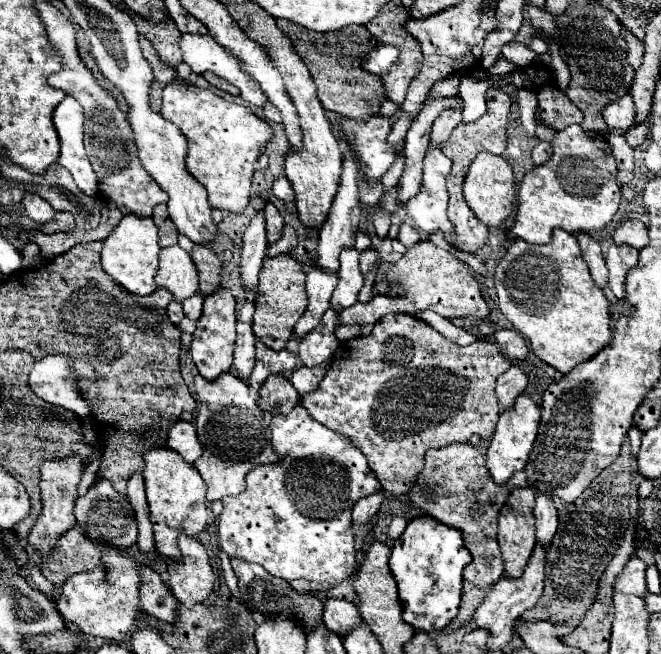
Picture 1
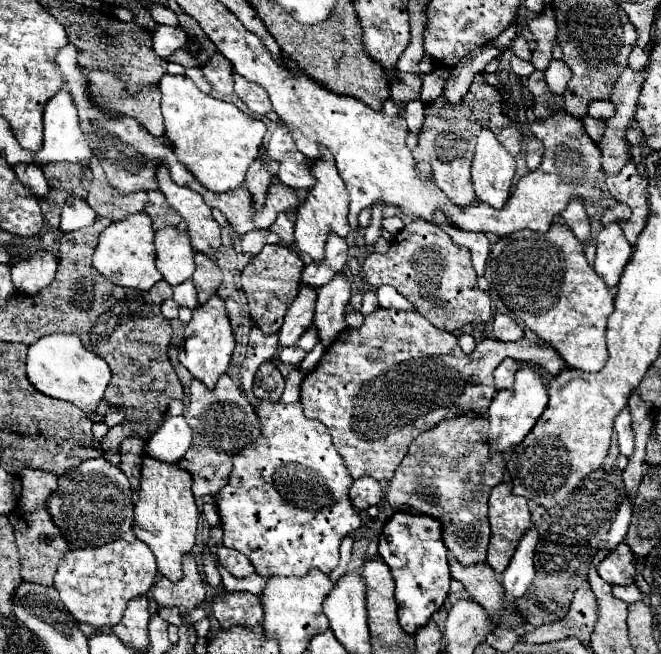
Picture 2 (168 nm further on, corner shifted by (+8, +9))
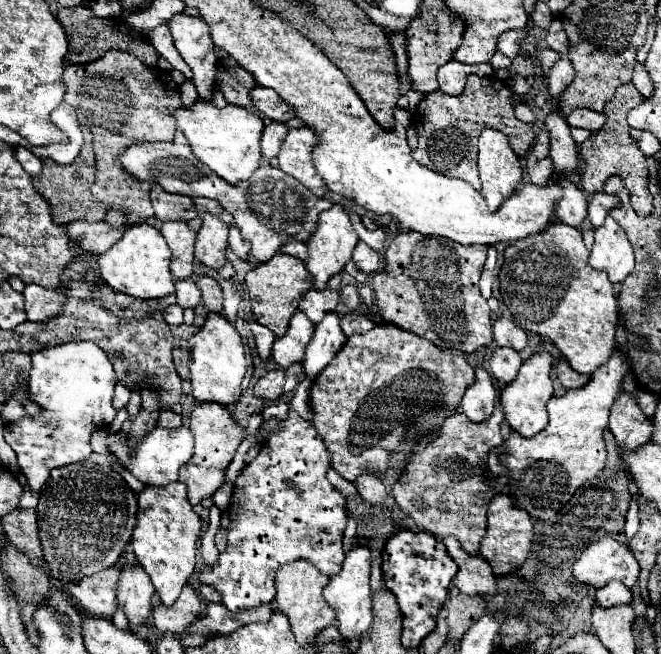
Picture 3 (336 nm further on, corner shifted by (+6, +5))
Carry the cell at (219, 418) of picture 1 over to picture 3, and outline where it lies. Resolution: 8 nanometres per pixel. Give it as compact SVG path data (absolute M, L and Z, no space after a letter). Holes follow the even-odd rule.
M198 403L190 415L190 431L194 435L194 455L182 467L180 481L188 487L190 505L198 505L204 497L216 493L216 489L224 483L226 469L234 459L238 445L242 443L242 427L232 419L230 411L218 403Z

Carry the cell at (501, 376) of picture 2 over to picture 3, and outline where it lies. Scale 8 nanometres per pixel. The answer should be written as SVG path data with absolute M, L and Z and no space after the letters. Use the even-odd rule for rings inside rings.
M496 347L490 355L490 361L488 361L488 371L500 381L500 383L510 383L518 369L522 365L522 357L520 353L516 353L514 349L510 347Z

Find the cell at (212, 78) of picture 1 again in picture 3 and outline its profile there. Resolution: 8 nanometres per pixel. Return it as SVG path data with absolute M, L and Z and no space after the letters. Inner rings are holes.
M224 57L218 61L218 73L216 73L216 85L224 93L226 101L232 105L248 107L252 103L250 91L258 85L254 83L254 77L248 71L242 71L234 59Z

